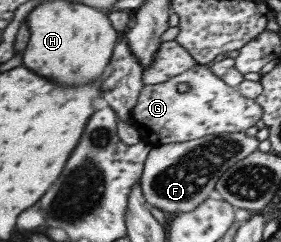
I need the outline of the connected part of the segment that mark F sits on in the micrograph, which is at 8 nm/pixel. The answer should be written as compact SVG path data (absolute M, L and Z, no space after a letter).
M222 133L150 147L139 178L143 202L149 208L157 208L170 216L194 210L214 195L220 175L229 166L256 151L258 143L255 137L248 138L244 133Z

